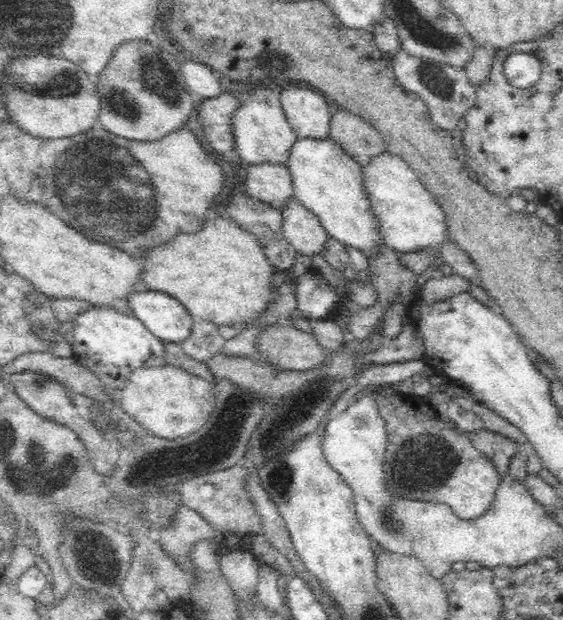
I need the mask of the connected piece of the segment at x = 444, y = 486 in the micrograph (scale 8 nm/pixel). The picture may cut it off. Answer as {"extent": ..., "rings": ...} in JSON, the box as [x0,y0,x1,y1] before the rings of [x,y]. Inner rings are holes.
{"extent":[376,389,502,521],"rings":[[[388,389],[376,393],[376,401],[388,431],[388,451],[384,453],[388,491],[402,499],[444,503],[464,521],[482,519],[502,485],[494,463],[474,447],[468,435],[446,429],[428,399]]]}

